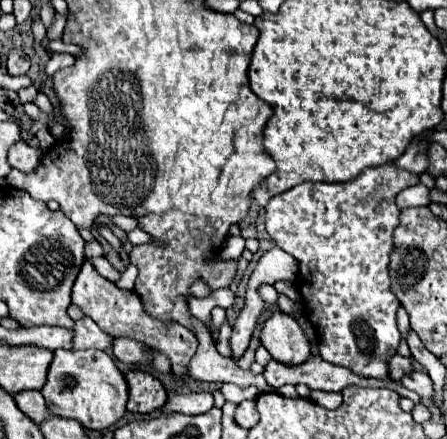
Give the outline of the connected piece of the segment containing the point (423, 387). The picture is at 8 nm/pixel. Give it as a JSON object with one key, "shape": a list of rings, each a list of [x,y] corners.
{"shape":[[[411,371],[401,379],[401,385],[419,393],[425,399],[431,399],[431,379],[427,379],[427,373],[423,371]]]}

